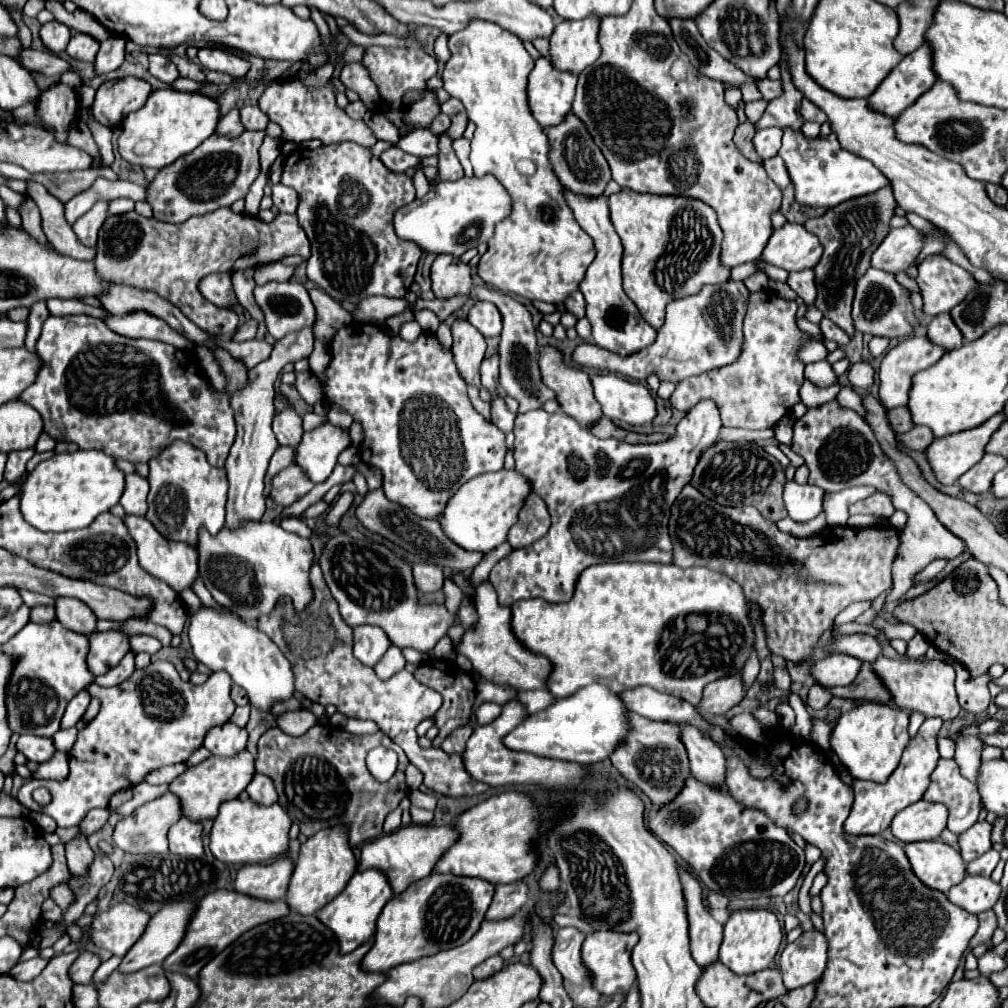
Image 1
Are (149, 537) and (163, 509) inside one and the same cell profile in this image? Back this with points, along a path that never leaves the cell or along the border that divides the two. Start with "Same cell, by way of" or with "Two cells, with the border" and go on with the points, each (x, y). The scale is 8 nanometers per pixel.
Two cells, with the border (146, 515), (150, 519), (151, 524), (161, 534), (166, 535), (167, 538), (196, 545)

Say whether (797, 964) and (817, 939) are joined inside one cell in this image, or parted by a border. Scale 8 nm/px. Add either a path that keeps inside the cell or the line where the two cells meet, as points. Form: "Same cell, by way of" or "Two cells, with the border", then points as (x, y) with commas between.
Same cell, by way of (812, 956)

